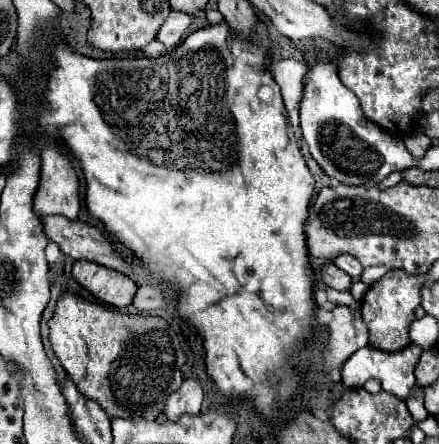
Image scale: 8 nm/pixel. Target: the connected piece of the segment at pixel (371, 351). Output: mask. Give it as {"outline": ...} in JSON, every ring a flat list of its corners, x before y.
{"outline":[[410,344,410,346,406,346,404,350,398,350,398,352,382,352,382,350,376,350,372,346,364,346,346,360,344,370,342,370,342,382,348,388,360,388,360,386,364,386,366,380,378,378,386,392,396,394,398,398,406,398,410,394,410,390,416,388,414,366,416,366,420,354,422,354,422,348,416,346,416,344]]}

